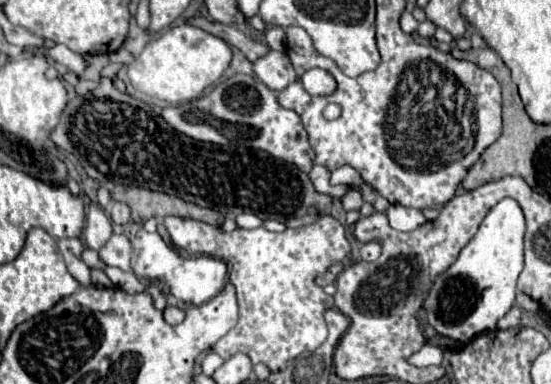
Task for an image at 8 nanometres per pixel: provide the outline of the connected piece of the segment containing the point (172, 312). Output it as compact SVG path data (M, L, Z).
M165 307L165 321L167 323L171 323L171 325L177 325L177 323L181 323L185 319L185 313L183 313L183 309L179 309L179 307Z

